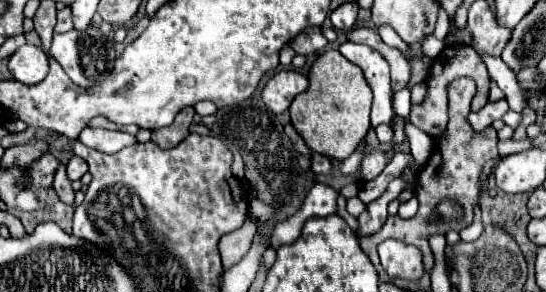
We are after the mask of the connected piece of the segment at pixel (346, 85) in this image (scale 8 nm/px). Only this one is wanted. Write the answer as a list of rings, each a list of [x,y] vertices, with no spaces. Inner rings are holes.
[[[326,50],[312,62],[308,82],[308,90],[298,94],[290,106],[290,120],[312,152],[346,160],[370,130],[372,90],[364,82],[362,70],[338,50]]]

